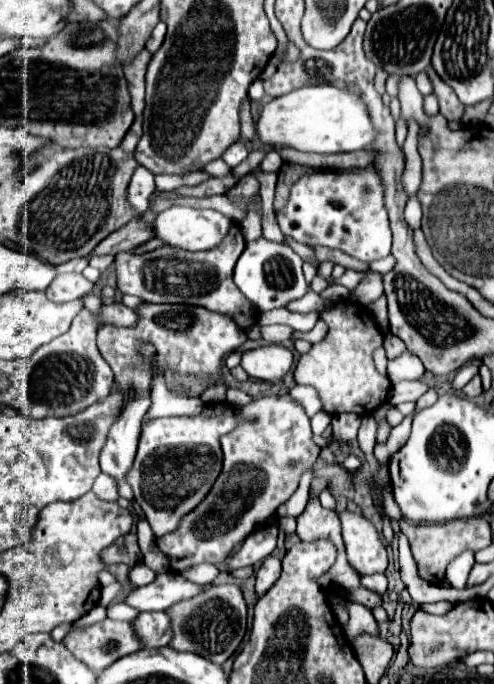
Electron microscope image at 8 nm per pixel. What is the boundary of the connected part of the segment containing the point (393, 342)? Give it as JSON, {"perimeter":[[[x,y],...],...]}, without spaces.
{"perimeter":[[[391,333],[385,335],[384,338],[384,349],[386,356],[389,360],[394,359],[406,351],[406,346],[402,340]]]}

